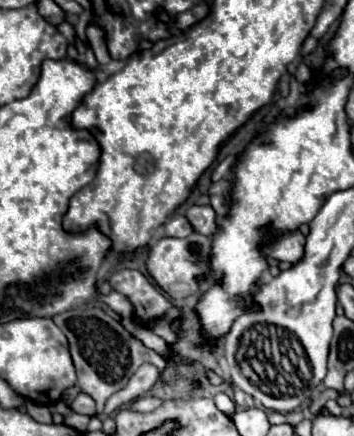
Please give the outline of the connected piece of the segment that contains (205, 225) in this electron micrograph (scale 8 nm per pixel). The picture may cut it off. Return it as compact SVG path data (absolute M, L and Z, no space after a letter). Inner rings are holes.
M191 206L187 210L187 218L195 232L205 236L213 236L217 232L217 214L211 206Z

